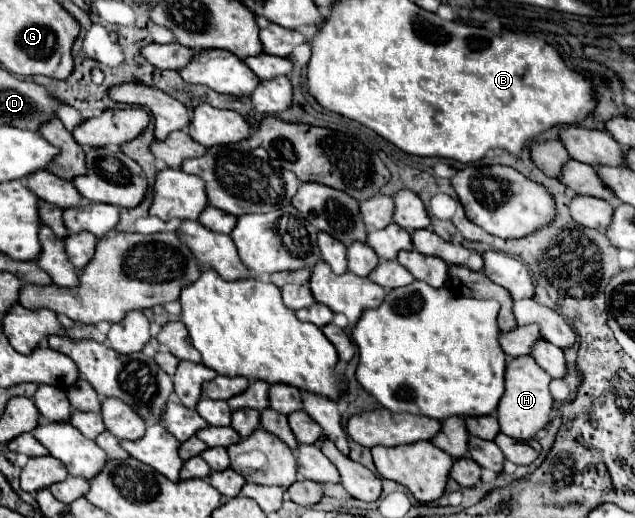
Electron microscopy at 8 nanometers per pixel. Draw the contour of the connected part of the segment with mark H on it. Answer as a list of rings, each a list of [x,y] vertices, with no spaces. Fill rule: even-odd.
[[[520,356],[508,362],[506,392],[496,410],[502,434],[520,442],[530,442],[536,438],[540,430],[544,430],[550,424],[550,412],[552,412],[552,402],[554,402],[548,392],[550,380],[552,378],[534,362],[532,356]]]

